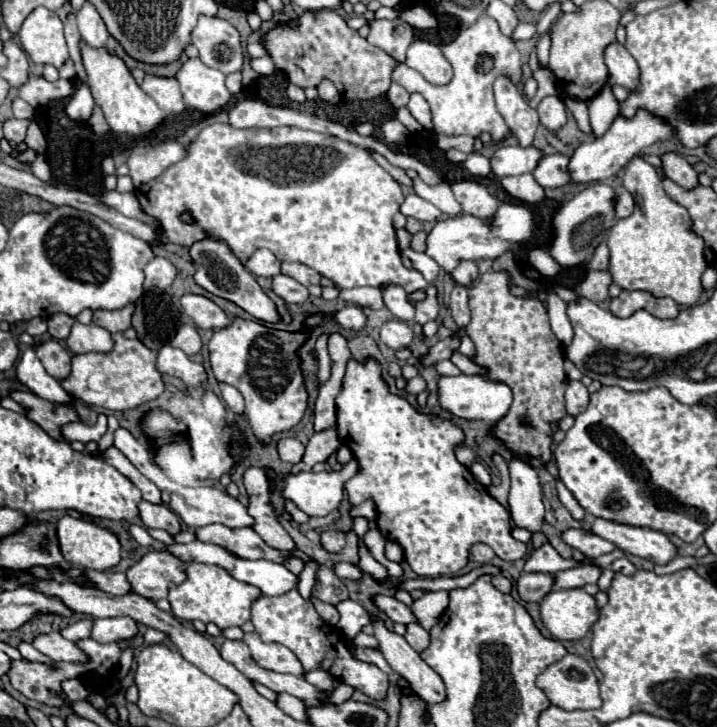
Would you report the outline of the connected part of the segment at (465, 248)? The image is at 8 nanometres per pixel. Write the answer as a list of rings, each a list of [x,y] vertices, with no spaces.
[[[502,204],[496,212],[494,226],[488,226],[484,220],[460,214],[448,220],[440,220],[434,224],[426,238],[426,254],[434,258],[440,268],[452,272],[462,258],[466,260],[480,260],[480,258],[498,258],[502,252],[512,248],[514,244],[524,244],[530,240],[534,230],[534,212],[528,206],[516,204]]]

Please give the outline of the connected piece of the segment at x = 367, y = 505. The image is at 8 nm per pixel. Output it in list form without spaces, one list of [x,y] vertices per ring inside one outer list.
[[[366,500],[366,502],[358,504],[358,506],[354,506],[354,508],[352,508],[352,516],[356,516],[356,514],[366,516],[368,520],[372,520],[372,518],[376,516],[376,506],[374,506],[374,502],[372,502],[372,500]]]

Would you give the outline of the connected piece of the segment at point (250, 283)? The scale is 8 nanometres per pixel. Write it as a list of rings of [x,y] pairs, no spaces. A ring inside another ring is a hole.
[[[204,240],[204,242],[196,242],[190,248],[190,256],[194,260],[196,266],[196,274],[194,280],[206,288],[208,292],[226,298],[234,304],[238,304],[240,308],[244,308],[250,316],[254,316],[260,322],[278,322],[280,314],[274,306],[274,302],[260,290],[260,286],[256,284],[254,276],[248,274],[248,270],[240,264],[240,260],[228,250],[228,246],[224,246],[222,242],[212,242],[212,240]]]

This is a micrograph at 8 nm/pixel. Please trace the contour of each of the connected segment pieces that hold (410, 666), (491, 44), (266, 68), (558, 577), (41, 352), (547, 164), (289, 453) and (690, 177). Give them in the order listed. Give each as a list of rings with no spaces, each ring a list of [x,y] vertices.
[[[374,620],[374,636],[378,638],[380,652],[390,668],[404,678],[424,702],[436,704],[446,698],[442,678],[420,658],[416,650],[410,648],[402,636],[390,632],[380,620]]]
[[[482,14],[480,20],[472,24],[470,28],[462,30],[454,42],[443,45],[442,52],[454,68],[454,78],[450,84],[432,86],[406,64],[396,64],[396,68],[392,70],[392,80],[402,84],[410,94],[418,92],[426,98],[432,110],[432,126],[436,134],[478,136],[480,132],[488,132],[494,142],[500,142],[510,130],[504,118],[496,110],[494,96],[492,96],[492,84],[498,74],[508,74],[514,82],[520,82],[520,76],[522,76],[520,52],[514,40],[500,34],[496,22],[492,22],[492,18]]]
[[[264,56],[264,58],[252,58],[250,66],[252,66],[252,70],[256,70],[258,74],[264,74],[264,76],[270,74],[270,72],[274,72],[274,66],[272,66],[272,62],[270,62],[268,56]]]
[[[578,564],[570,570],[554,574],[556,588],[582,588],[584,584],[596,584],[602,574],[602,568],[596,564]]]
[[[48,340],[36,348],[36,356],[46,368],[46,372],[60,380],[66,378],[70,372],[70,352],[56,340]]]
[[[550,154],[540,160],[540,164],[534,170],[534,178],[542,188],[560,188],[570,182],[570,170],[568,170],[568,156],[562,154]]]
[[[282,438],[278,442],[278,454],[284,462],[296,464],[304,454],[304,444],[300,444],[296,438]]]
[[[666,152],[660,156],[660,160],[662,160],[662,170],[670,180],[674,180],[686,190],[698,186],[698,174],[678,152]]]

